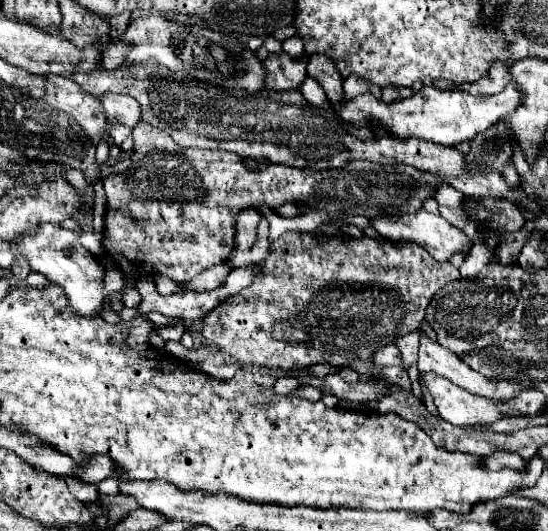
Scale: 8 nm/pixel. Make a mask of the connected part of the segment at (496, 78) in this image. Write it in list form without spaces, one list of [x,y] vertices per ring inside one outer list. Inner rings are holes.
[[[493,63],[489,73],[487,73],[488,76],[473,83],[458,85],[457,89],[474,96],[500,93],[509,83],[513,83],[513,79],[511,79],[511,75],[507,71],[509,71],[507,65]]]

